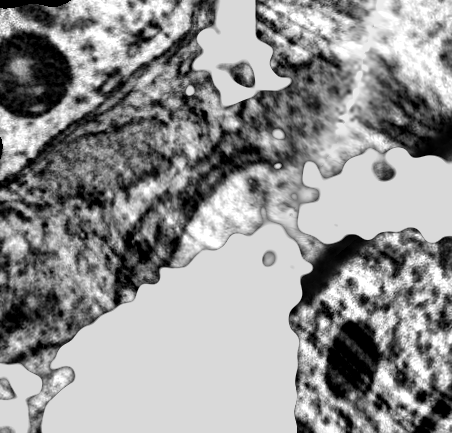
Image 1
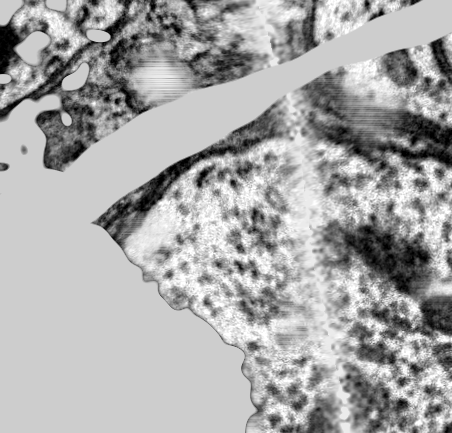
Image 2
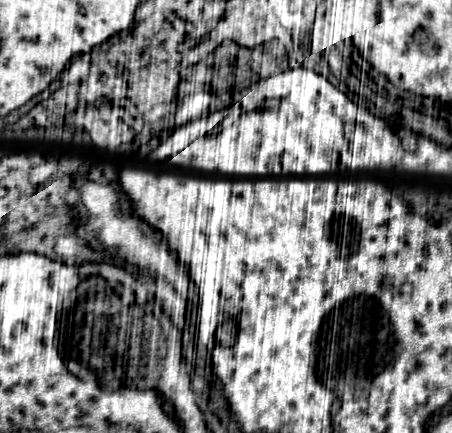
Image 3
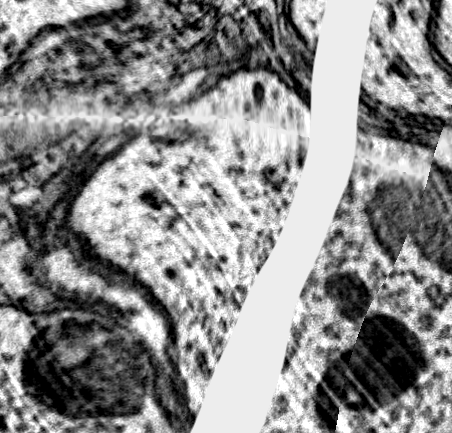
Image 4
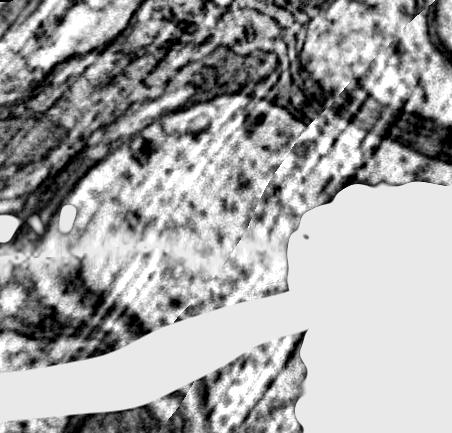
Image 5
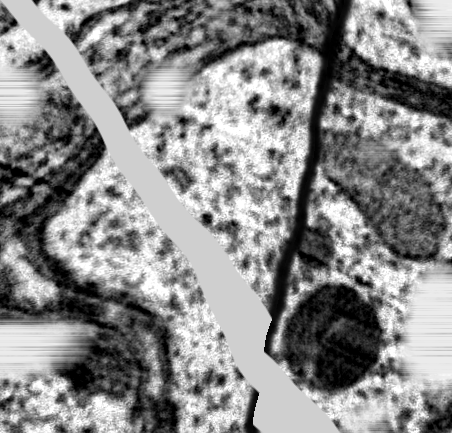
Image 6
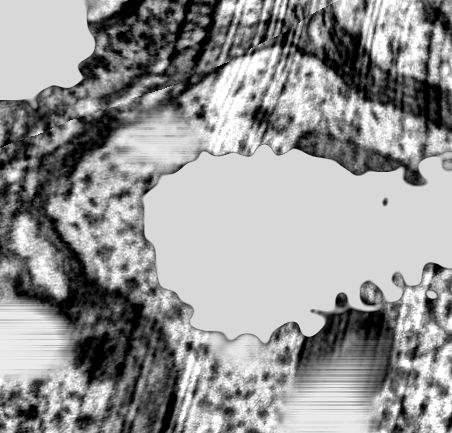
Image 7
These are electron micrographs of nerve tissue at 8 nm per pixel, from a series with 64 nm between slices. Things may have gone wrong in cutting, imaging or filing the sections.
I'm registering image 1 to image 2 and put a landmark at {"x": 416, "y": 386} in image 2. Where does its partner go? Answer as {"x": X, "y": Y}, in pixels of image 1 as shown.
{"x": 427, "y": 341}

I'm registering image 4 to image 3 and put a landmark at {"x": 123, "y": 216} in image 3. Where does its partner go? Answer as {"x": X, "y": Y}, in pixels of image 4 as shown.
{"x": 95, "y": 256}

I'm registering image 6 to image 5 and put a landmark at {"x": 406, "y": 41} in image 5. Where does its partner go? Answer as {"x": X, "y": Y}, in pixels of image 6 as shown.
{"x": 389, "y": 10}

